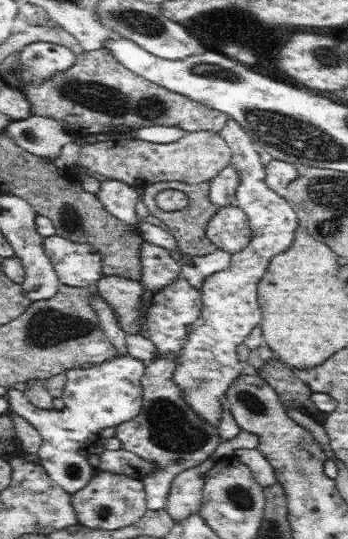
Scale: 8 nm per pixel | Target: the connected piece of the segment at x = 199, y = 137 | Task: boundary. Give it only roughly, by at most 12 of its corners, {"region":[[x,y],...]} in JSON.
{"region":[[218,132],[169,144],[110,139],[78,163],[144,188],[199,184],[230,165]]}

